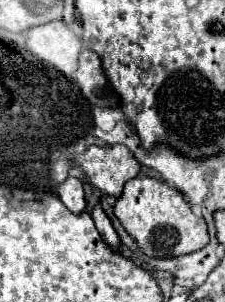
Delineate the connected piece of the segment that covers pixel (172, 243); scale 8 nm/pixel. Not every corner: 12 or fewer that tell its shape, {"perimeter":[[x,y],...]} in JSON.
{"perimeter":[[151,177],[131,179],[115,217],[149,257],[209,243],[185,197]]}

